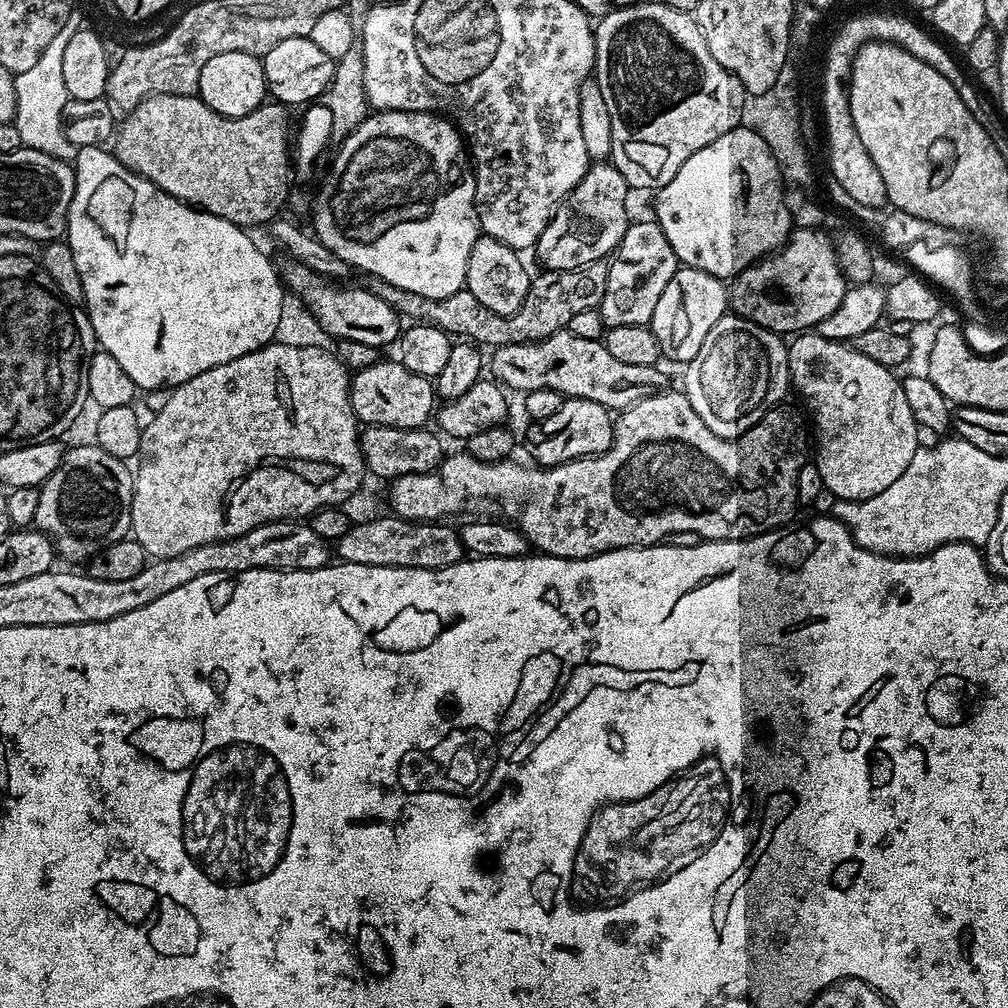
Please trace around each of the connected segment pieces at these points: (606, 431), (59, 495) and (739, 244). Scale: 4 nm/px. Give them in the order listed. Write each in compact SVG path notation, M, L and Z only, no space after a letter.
M565 398L562 406L554 410L548 418L542 418L527 426L528 433L522 436L522 444L528 447L537 465L553 468L556 464L565 464L578 458L597 456L605 452L612 441L613 413L598 402L590 402L586 398Z
M95 442L69 447L50 478L39 487L35 527L52 540L57 553L68 560L87 562L106 546L131 533L132 481L134 472L114 454L106 454Z
M741 126L722 134L722 138L710 142L710 146L702 146L702 150L698 150L698 154L690 154L690 158L686 158L686 162L682 162L682 170L678 170L678 174L674 174L674 178L670 178L670 182L666 182L666 186L655 193L656 213L654 213L654 219L662 226L662 234L666 234L666 242L670 242L670 246L674 246L674 254L683 267L706 270L706 274L714 274L719 280L727 281L729 278L735 278L742 269L749 268L757 260L762 260L776 249L783 248L784 241L792 235L794 225L790 210L784 201L785 191L786 180L770 146L754 130Z

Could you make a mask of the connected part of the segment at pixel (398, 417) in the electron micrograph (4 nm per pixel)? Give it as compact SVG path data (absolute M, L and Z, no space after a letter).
M381 358L369 368L359 369L351 377L350 402L361 425L373 428L423 428L433 419L438 397L429 377L406 370L406 366L395 359Z

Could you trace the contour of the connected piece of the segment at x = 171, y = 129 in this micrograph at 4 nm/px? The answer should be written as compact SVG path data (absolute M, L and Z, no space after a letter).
M158 94L147 96L145 100L133 110L129 116L123 117L118 131L114 136L114 154L132 172L136 172L142 178L154 182L166 194L178 198L183 204L190 204L202 209L204 212L214 214L218 218L226 218L226 222L234 222L239 228L253 230L259 224L271 225L272 221L281 215L280 207L288 196L288 176L290 180L290 132L288 136L288 112L289 109L279 102L265 102L259 108L242 118L230 118L210 110L206 102L202 102L199 95L179 96L178 94Z

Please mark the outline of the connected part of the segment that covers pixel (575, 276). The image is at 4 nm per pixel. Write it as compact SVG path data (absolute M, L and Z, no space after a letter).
M602 259L598 262L584 264L581 268L575 268L574 270L566 270L565 272L544 270L541 271L541 276L538 276L538 274L533 275L532 285L522 302L522 306L512 316L499 316L494 314L494 310L486 310L486 306L482 306L482 302L478 302L478 298L474 298L474 294L470 294L466 290L450 294L450 298L435 300L434 298L422 298L422 294L410 294L410 290L390 286L390 282L375 278L369 279L366 287L368 291L386 301L405 321L433 324L453 338L467 337L469 341L475 342L477 345L485 346L484 344L488 344L489 349L494 349L500 348L504 344L533 344L535 340L541 340L550 334L567 329L570 318L573 318L574 314L579 314L582 310L590 310L591 308L599 309L602 298L606 294L608 266L609 261Z

